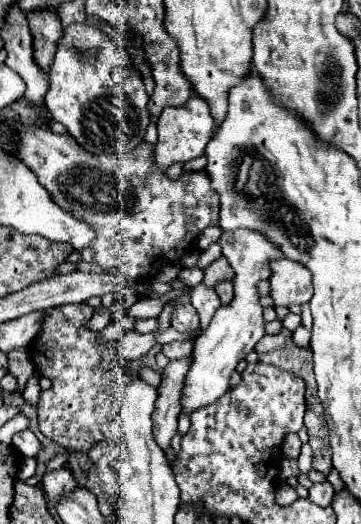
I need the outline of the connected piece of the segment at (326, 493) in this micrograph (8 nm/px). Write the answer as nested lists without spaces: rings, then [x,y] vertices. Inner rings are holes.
[[[324,481],[324,483],[314,483],[310,489],[308,489],[308,499],[320,507],[328,507],[332,503],[332,497],[334,497],[334,487]]]

